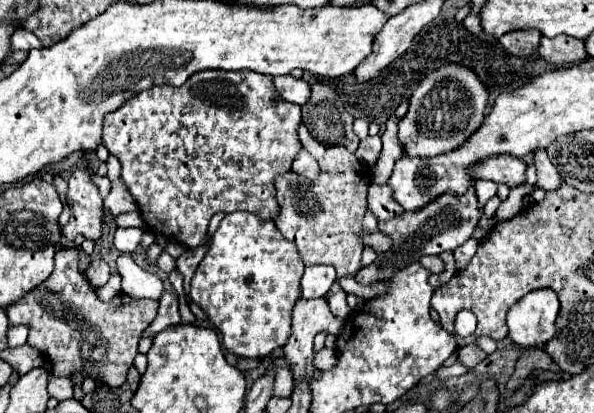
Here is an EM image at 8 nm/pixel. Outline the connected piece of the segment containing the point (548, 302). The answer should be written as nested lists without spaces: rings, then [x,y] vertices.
[[[553,289],[523,295],[507,313],[509,337],[521,347],[541,347],[555,335],[559,299]]]

